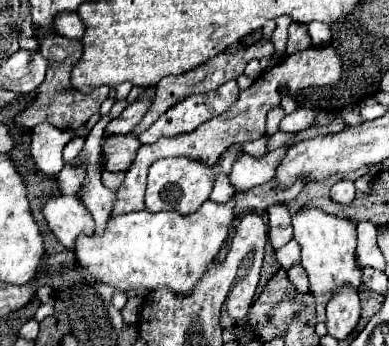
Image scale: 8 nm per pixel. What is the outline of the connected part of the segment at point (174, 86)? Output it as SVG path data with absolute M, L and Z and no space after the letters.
M261 38L259 42L255 42L255 44L251 44L251 46L247 46L247 48L243 48L243 50L239 50L239 52L235 52L235 54L227 54L227 52L221 52L221 54L217 54L215 58L209 58L207 62L203 62L203 66L197 66L195 70L189 70L189 72L185 72L185 74L177 74L177 76L167 76L167 78L163 78L155 88L155 98L153 98L153 104L151 104L151 108L147 110L147 114L145 114L145 118L135 126L135 136L137 134L141 134L145 128L149 128L167 108L171 108L173 104L177 104L179 100L183 100L185 96L191 96L191 94L201 94L201 92L209 92L209 90L215 90L215 88L219 88L223 82L227 82L227 80L235 80L239 74L243 74L243 70L245 70L245 64L251 60L251 58L263 58L263 56L273 56L273 42L271 42L271 38Z

